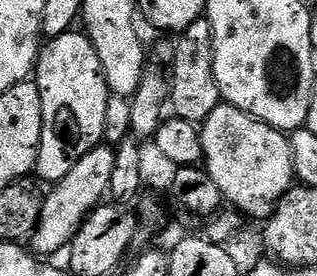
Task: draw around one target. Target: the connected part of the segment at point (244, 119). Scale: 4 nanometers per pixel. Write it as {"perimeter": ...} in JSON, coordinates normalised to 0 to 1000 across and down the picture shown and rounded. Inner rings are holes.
{"perimeter":[[[707,366],[631,449],[628,471],[644,547],[640,605],[666,656],[691,670],[700,725],[719,746],[726,736],[751,750],[735,757],[763,783],[845,797],[890,714],[931,674],[912,489]]]}

